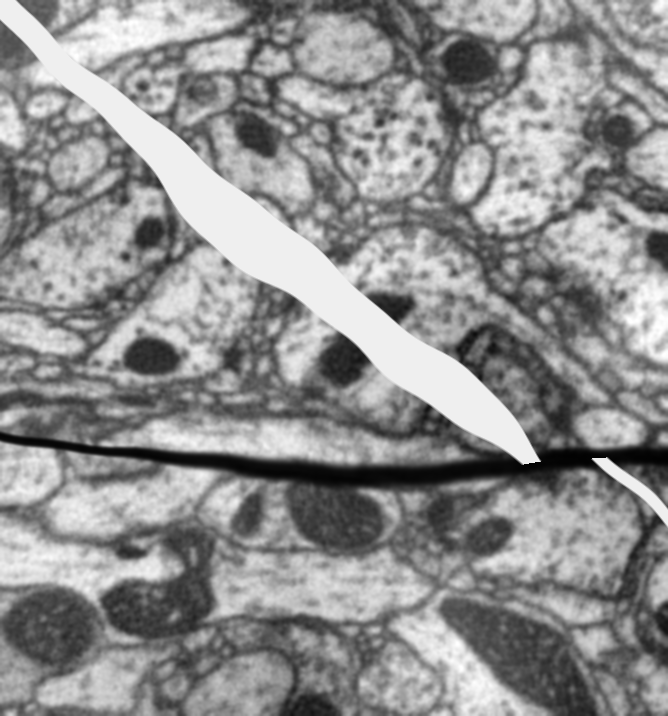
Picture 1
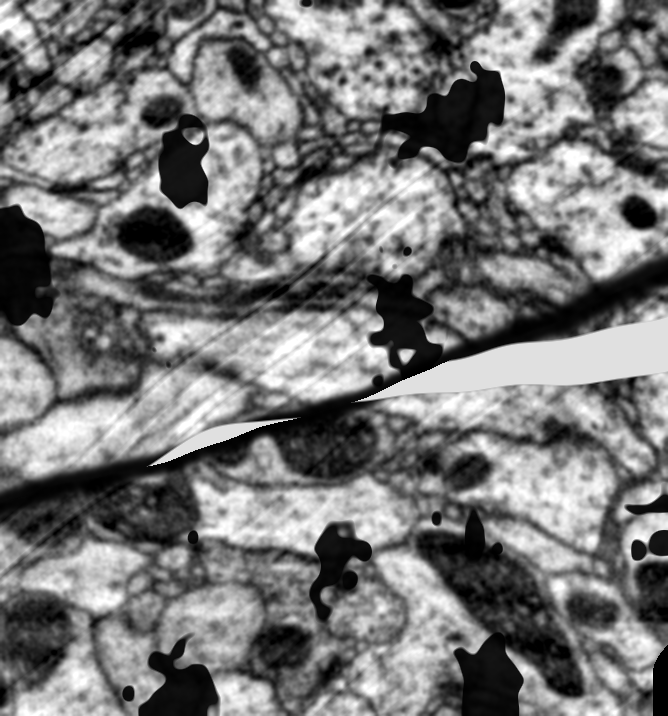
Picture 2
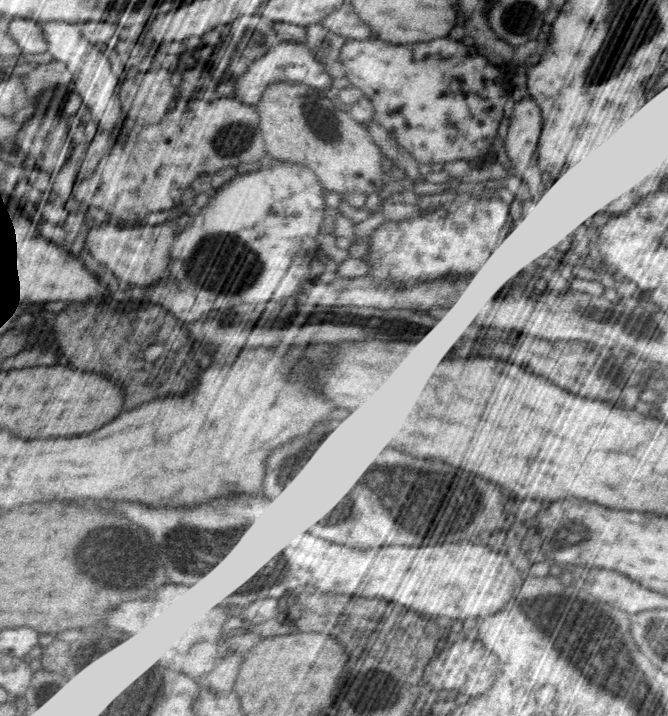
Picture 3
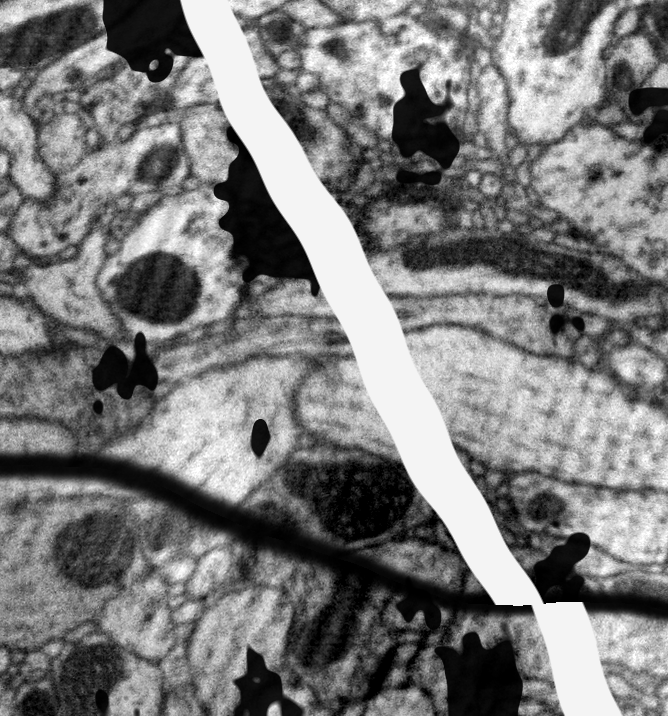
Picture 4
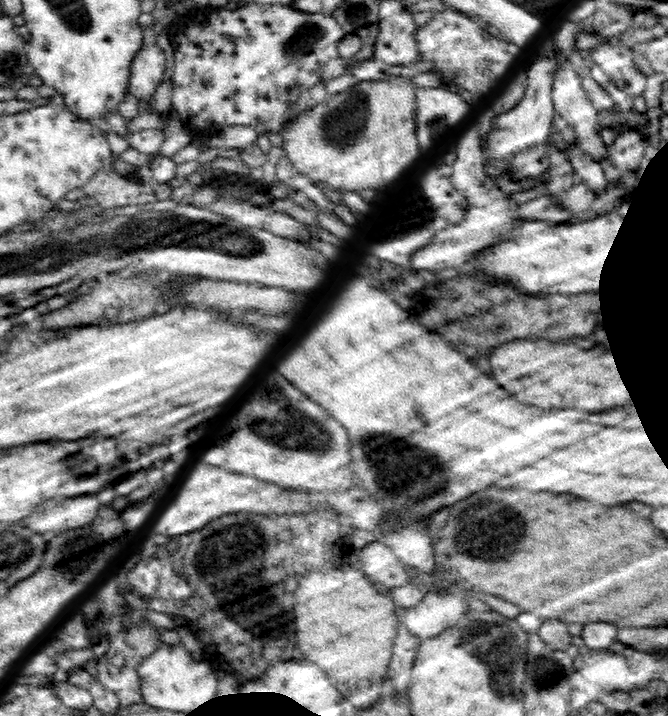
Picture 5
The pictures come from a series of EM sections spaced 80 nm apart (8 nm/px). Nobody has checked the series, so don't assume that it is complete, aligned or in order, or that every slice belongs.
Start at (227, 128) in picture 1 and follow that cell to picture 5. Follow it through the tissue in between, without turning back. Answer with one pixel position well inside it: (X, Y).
(350, 140)

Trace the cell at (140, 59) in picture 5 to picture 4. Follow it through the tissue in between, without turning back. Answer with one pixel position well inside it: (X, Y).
(493, 89)

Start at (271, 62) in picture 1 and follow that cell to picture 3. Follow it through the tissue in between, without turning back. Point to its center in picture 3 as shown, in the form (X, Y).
(344, 21)

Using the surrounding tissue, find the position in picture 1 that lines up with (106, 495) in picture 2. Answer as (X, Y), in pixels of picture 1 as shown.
(127, 602)

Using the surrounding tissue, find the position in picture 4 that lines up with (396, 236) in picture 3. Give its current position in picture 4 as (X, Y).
(362, 214)

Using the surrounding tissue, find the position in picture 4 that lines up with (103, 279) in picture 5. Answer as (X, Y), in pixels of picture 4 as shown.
(535, 302)

